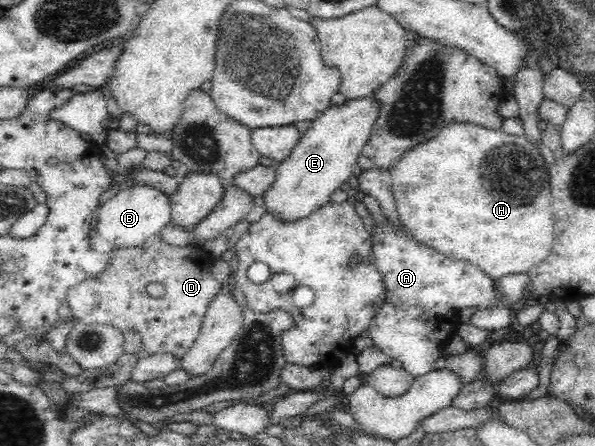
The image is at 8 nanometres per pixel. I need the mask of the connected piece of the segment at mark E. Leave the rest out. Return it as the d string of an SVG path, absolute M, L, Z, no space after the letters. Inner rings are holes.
M374 94L359 99L345 99L342 104L327 107L314 119L289 157L279 163L273 185L263 194L267 214L277 220L295 221L325 205L331 194L343 185L343 181L351 177L362 147L367 143L380 115L380 105L374 99Z

